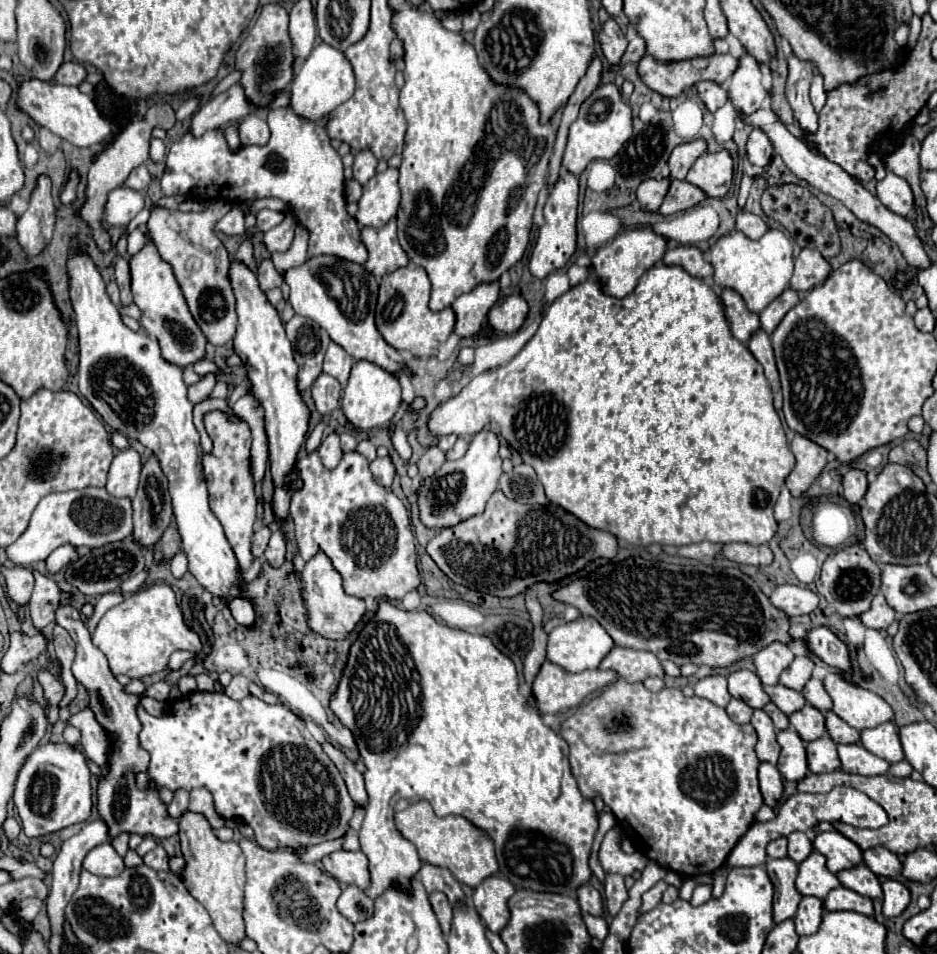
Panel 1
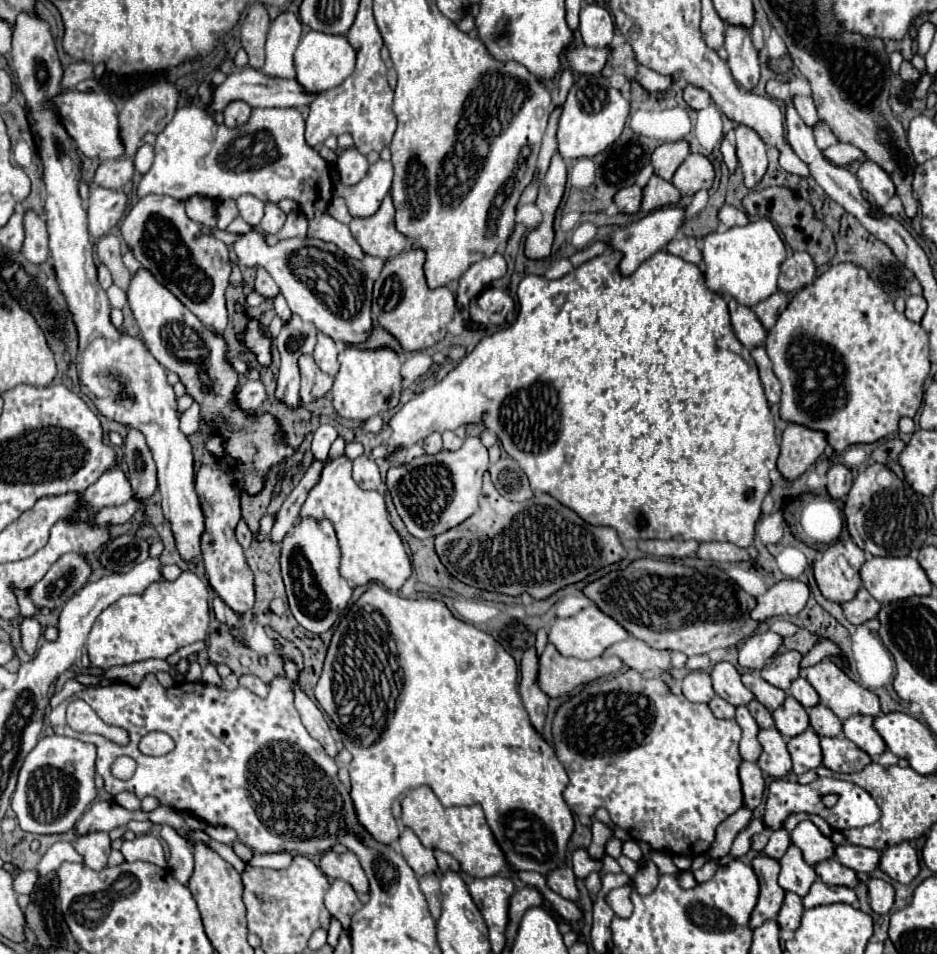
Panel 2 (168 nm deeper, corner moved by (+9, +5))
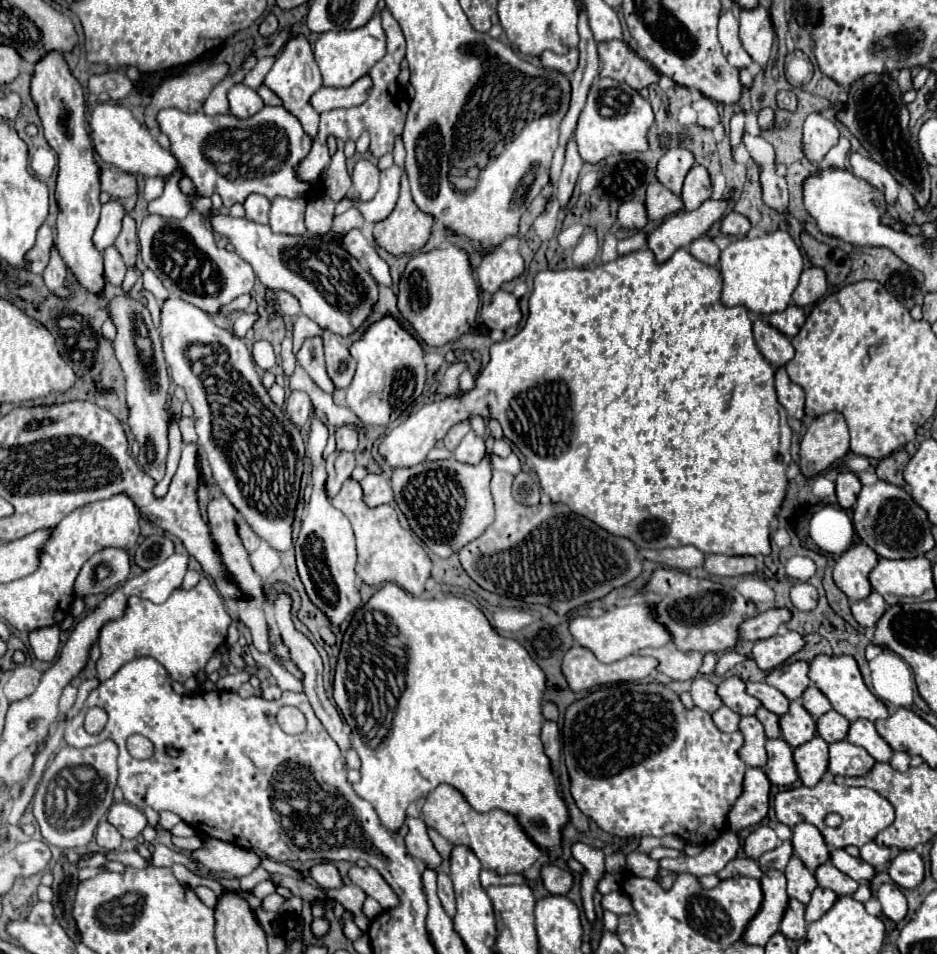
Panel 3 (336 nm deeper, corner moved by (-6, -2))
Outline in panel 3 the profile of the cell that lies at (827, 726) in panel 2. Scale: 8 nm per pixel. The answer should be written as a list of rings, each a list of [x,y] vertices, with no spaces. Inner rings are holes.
[[[828,711],[822,717],[816,719],[816,727],[818,727],[818,735],[828,741],[828,743],[836,743],[836,741],[844,741],[850,729],[850,721],[836,713],[836,711]]]

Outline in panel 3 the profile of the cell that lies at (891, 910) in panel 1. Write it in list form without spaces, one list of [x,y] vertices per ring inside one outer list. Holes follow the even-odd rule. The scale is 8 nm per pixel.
[[[884,883],[878,887],[878,901],[882,905],[882,913],[892,921],[902,921],[906,917],[908,905],[906,897],[894,883]]]

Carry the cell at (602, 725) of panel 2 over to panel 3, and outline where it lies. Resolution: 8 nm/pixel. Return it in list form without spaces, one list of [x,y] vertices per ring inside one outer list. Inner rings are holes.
[[[614,683],[600,687],[568,707],[562,735],[574,803],[606,833],[636,839],[644,835],[676,835],[684,843],[710,845],[726,831],[728,813],[744,785],[746,765],[740,761],[744,735],[740,731],[720,731],[708,711],[698,707],[686,709],[670,687],[662,683]]]

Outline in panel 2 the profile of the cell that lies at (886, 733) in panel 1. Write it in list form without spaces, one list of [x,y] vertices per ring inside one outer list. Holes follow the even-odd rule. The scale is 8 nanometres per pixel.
[[[849,716],[847,720],[843,720],[843,734],[855,742],[863,752],[867,752],[871,756],[871,760],[875,762],[883,752],[885,752],[885,742],[883,738],[877,734],[877,730],[873,728],[873,716]]]

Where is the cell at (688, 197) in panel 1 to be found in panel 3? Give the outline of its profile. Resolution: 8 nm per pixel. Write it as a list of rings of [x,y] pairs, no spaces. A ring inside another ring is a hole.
[[[656,183],[650,185],[646,191],[646,213],[652,221],[662,221],[664,217],[678,213],[684,209],[684,201],[674,195],[668,187]]]

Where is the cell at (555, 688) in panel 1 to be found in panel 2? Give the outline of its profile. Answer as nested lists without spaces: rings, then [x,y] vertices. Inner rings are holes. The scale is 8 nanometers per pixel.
[[[547,644],[539,664],[539,688],[547,696],[557,698],[599,676],[615,674],[621,666],[623,662],[617,656],[599,656],[593,660],[567,658],[561,656],[553,644]]]

